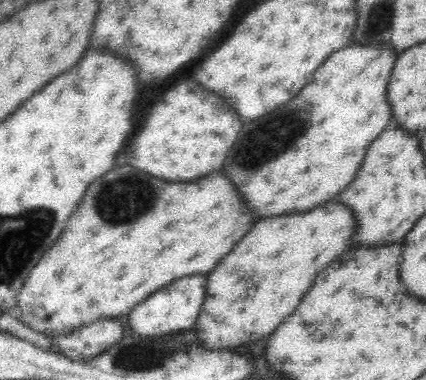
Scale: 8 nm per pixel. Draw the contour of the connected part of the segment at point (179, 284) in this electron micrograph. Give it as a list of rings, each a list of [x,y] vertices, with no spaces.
[[[191,275],[174,280],[170,285],[150,294],[127,314],[132,334],[141,339],[156,339],[181,334],[192,328],[199,314],[199,306],[205,298],[205,282],[207,279],[204,275]]]

